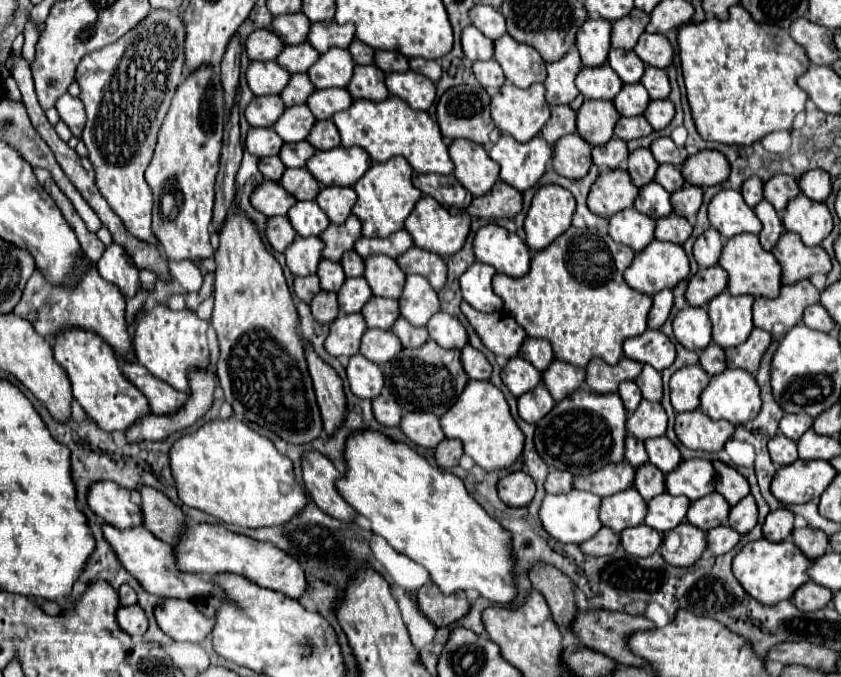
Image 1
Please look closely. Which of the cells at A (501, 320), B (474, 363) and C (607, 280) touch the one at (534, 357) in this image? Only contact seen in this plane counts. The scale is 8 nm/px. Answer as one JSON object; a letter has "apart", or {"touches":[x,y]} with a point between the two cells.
{"A":{"touches":[521,345]},"B":"apart","C":{"touches":[547,340]}}

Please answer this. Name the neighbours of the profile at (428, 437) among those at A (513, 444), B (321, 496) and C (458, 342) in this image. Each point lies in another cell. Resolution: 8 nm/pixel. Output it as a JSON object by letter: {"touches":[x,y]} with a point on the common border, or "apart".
{"A":{"touches":[442,428]},"B":"apart","C":"apart"}

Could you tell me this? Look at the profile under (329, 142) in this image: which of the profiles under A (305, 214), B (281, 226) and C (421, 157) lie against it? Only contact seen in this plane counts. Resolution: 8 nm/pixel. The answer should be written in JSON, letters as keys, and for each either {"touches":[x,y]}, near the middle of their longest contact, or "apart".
{"A":"apart","B":"apart","C":{"touches":[338,131]}}

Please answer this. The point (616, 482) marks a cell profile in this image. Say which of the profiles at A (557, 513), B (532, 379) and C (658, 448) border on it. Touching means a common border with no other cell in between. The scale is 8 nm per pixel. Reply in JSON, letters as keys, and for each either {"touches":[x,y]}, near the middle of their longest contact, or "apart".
{"A":{"touches":[588,492]},"B":"apart","C":"apart"}

